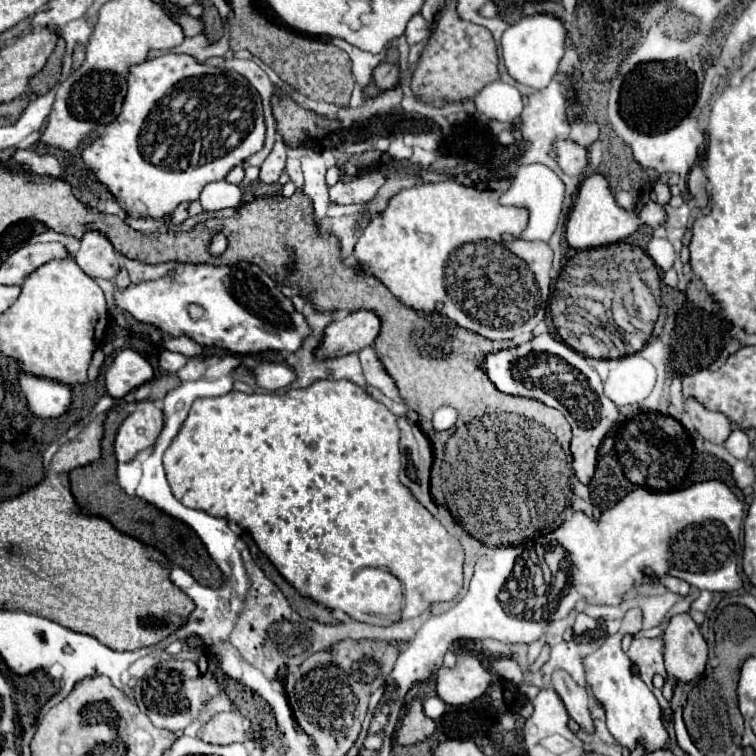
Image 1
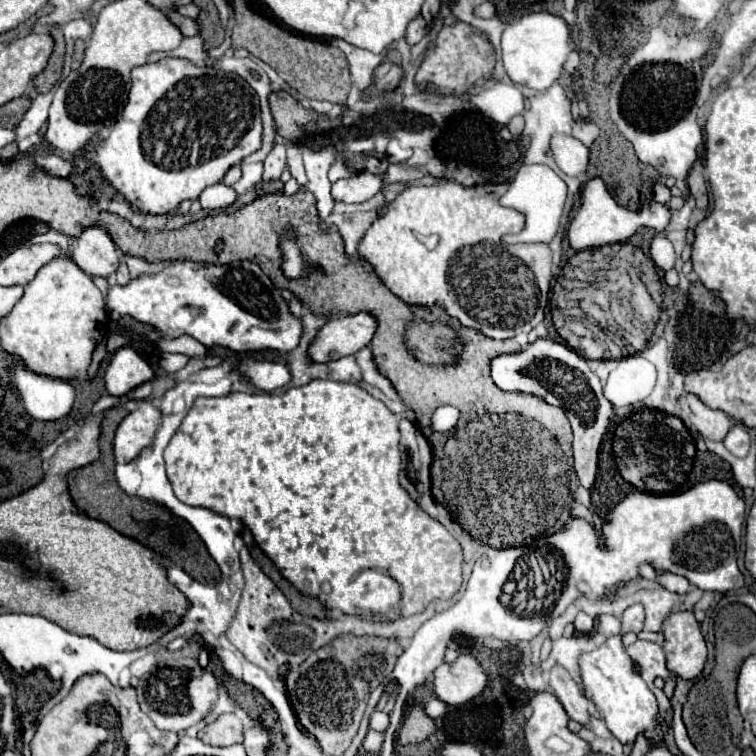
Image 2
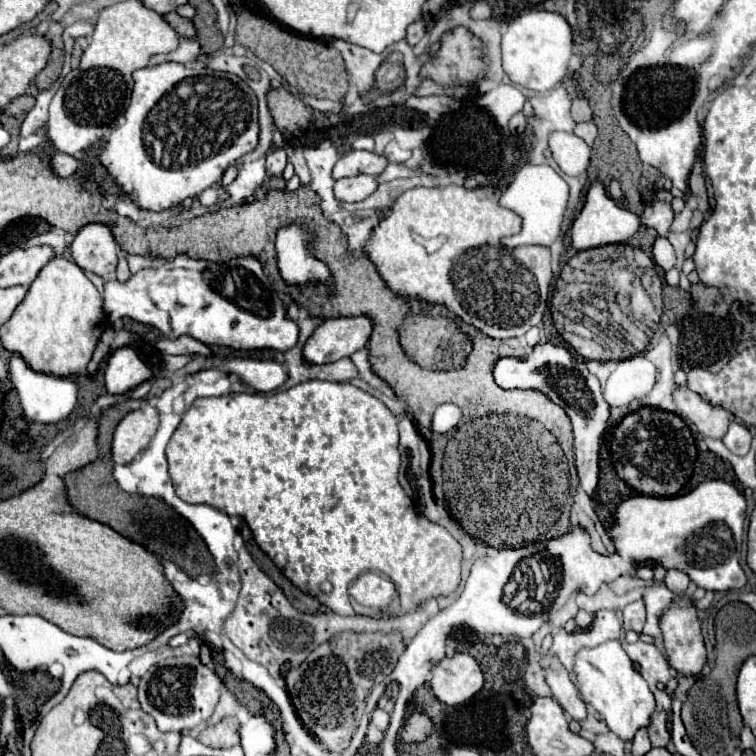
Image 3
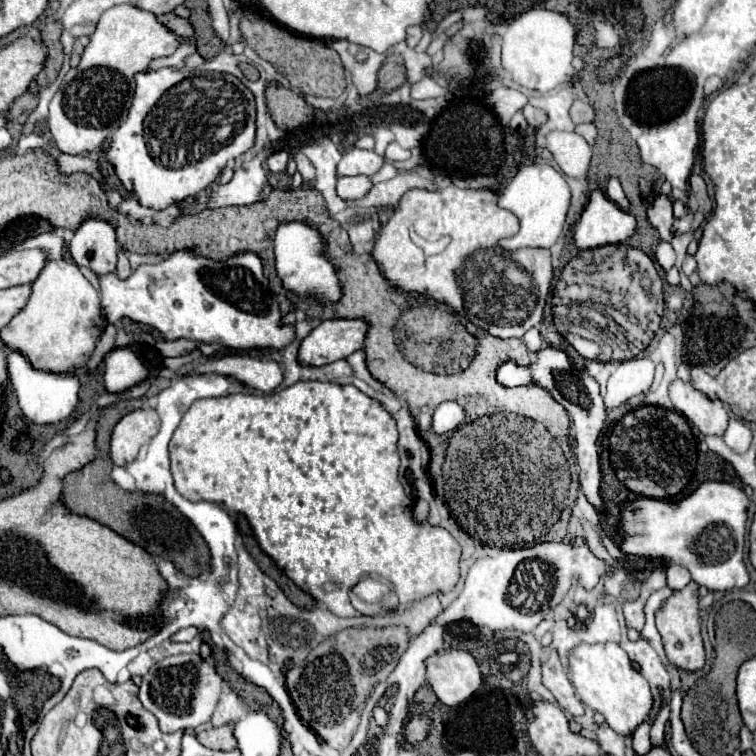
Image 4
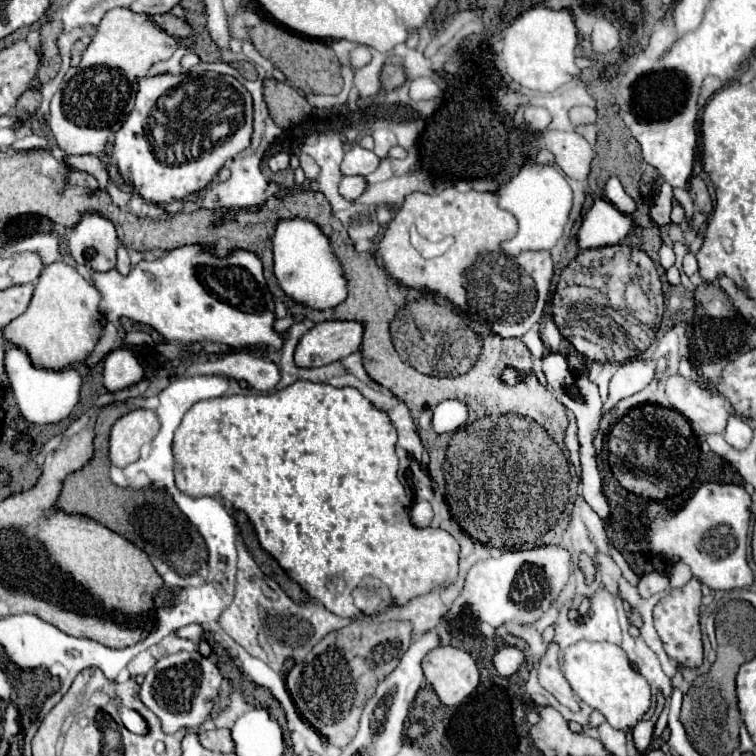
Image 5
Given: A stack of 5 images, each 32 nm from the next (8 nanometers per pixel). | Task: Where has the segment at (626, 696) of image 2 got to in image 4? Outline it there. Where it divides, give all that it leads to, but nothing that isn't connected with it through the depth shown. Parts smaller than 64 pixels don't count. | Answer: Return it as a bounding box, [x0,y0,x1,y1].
[566,642,652,736]

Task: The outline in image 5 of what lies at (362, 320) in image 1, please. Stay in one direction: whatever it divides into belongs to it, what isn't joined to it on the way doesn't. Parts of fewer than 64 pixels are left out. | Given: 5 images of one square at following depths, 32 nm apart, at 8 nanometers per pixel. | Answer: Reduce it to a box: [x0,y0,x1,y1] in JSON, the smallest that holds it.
[294,322,362,368]

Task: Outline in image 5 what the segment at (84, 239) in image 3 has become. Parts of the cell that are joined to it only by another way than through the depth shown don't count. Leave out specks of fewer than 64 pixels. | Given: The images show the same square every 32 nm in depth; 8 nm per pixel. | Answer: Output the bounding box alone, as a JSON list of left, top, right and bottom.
[68,212,118,272]

